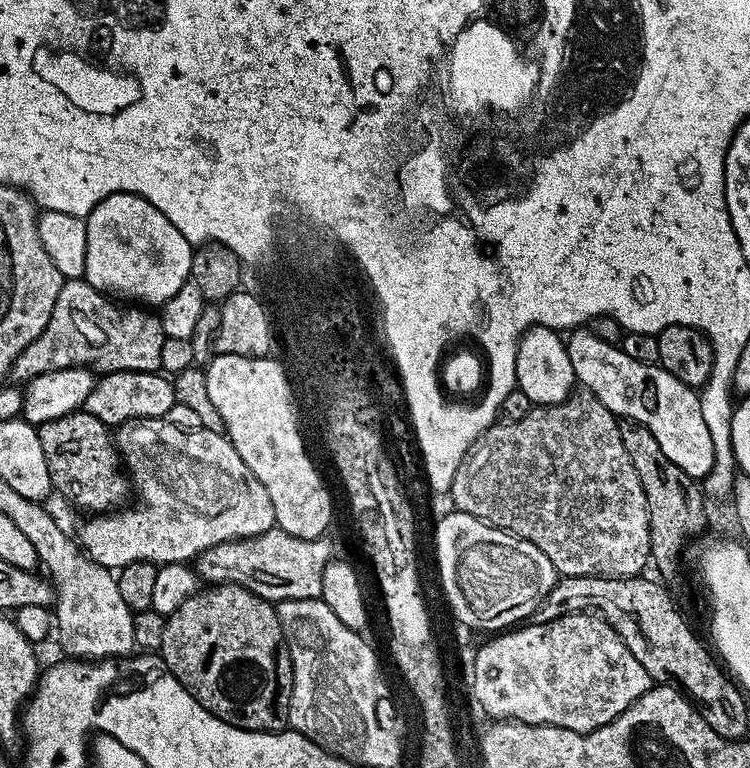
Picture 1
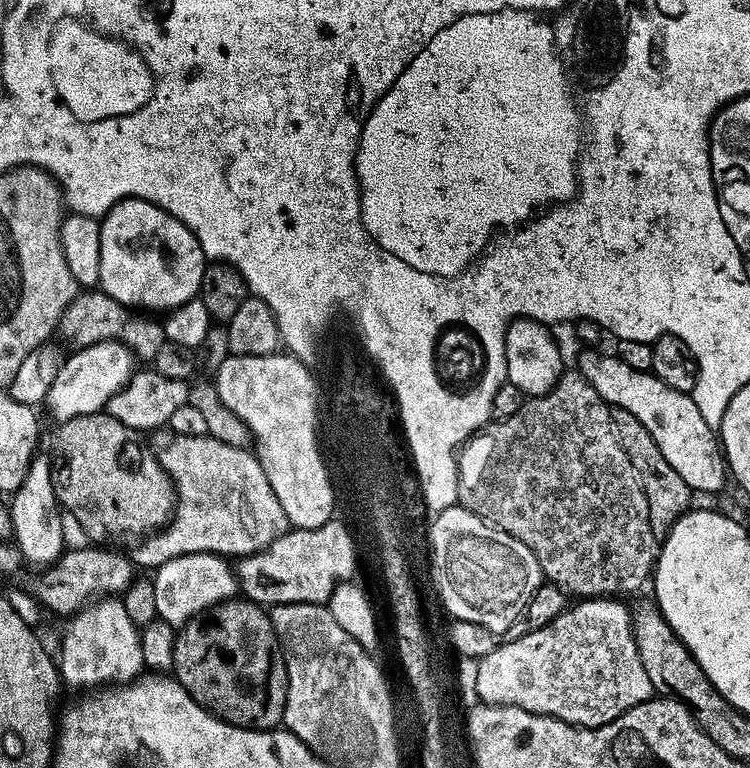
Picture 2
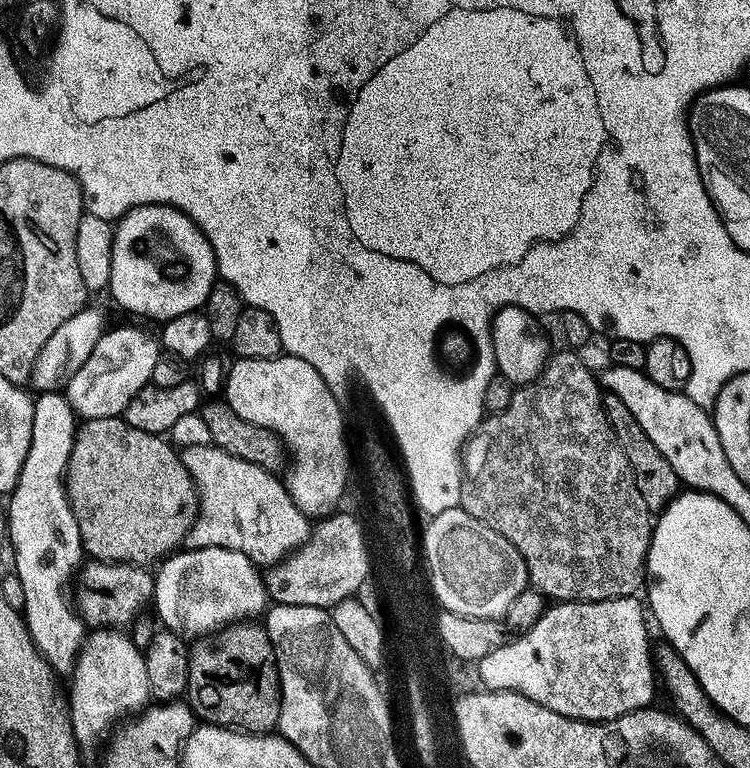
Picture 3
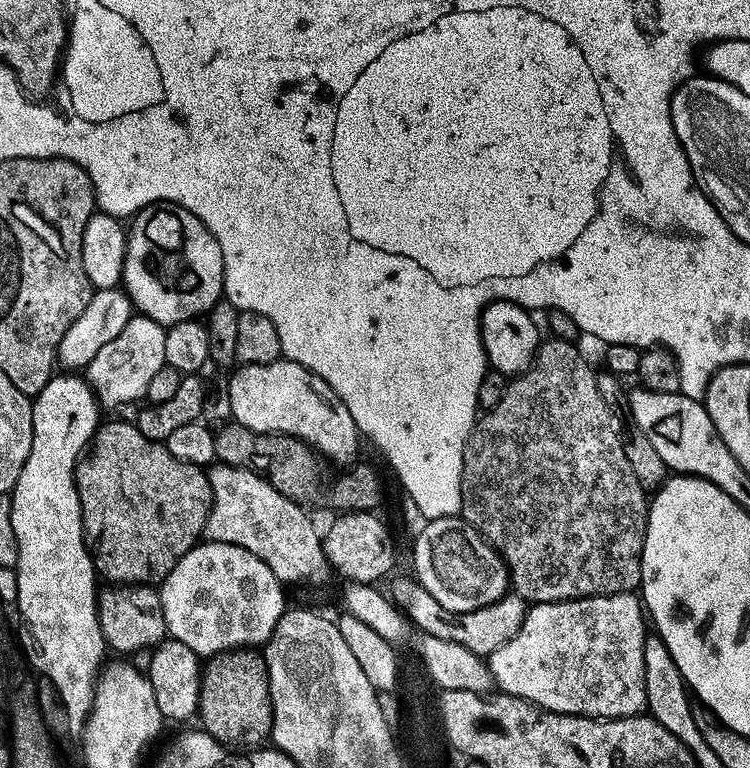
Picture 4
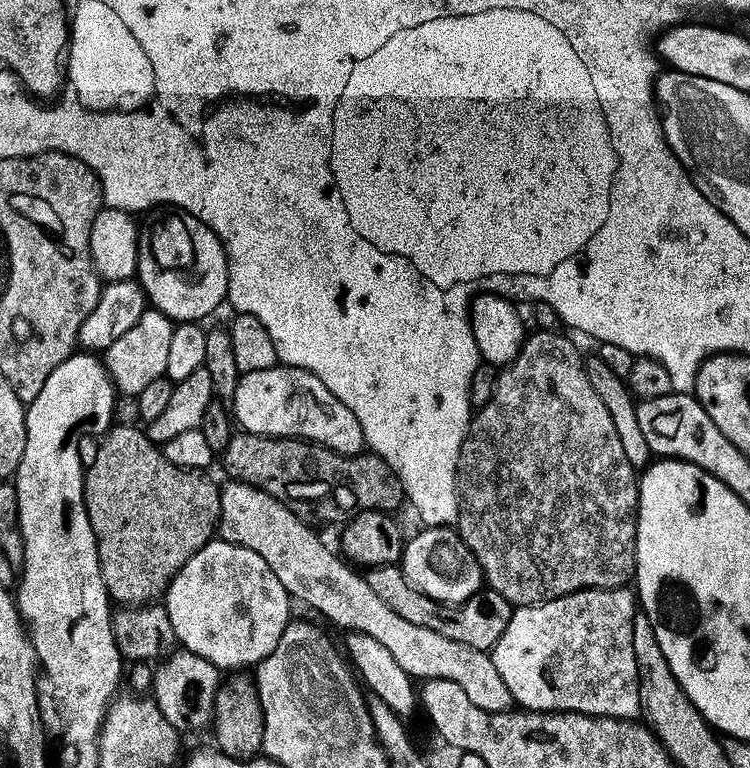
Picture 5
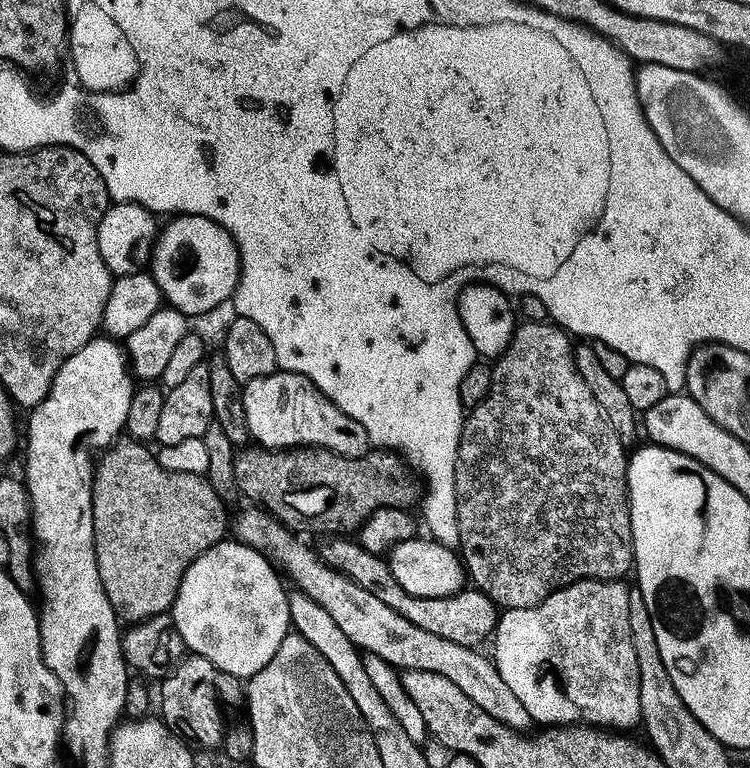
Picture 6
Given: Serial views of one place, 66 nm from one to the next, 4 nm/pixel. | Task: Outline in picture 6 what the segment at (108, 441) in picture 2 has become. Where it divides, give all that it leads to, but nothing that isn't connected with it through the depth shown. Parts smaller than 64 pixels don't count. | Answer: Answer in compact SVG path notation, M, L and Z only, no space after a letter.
M120 438L111 446L103 449L99 453L94 464L92 473L92 517L94 518L94 554L96 555L96 565L98 566L98 578L102 578L102 590L106 590L106 598L110 598L110 606L114 606L117 617L124 622L139 622L149 620L155 616L165 615L175 602L178 594L179 584L183 580L183 575L191 563L194 562L204 551L210 550L220 541L225 539L224 531L230 528L230 512L228 516L226 504L220 500L218 494L214 492L213 486L206 475L198 473L179 473L176 470L166 470L166 467L159 464L157 453L143 440L133 440L131 438Z

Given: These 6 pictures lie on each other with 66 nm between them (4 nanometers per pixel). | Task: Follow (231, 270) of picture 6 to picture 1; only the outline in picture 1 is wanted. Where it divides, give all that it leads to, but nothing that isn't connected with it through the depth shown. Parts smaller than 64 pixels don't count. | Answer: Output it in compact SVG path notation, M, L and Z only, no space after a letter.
M112 192L98 201L86 218L86 266L82 278L105 294L129 296L132 299L129 301L144 306L163 306L178 294L178 290L182 290L184 284L189 283L193 251L193 241L187 240L168 215L155 208L149 200L133 192Z

